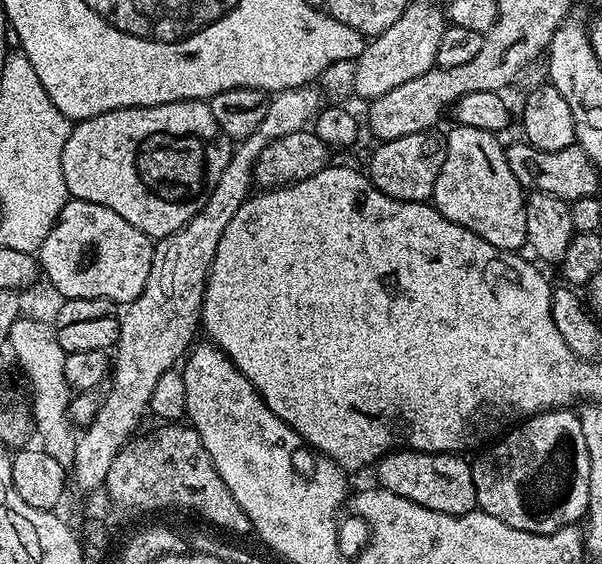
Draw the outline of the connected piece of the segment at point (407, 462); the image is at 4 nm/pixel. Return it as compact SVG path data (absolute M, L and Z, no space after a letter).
M397 449L376 460L375 482L390 493L398 493L398 497L406 497L406 501L414 501L414 505L422 505L422 509L447 515L465 515L477 510L477 505L472 463L464 458L460 453Z

